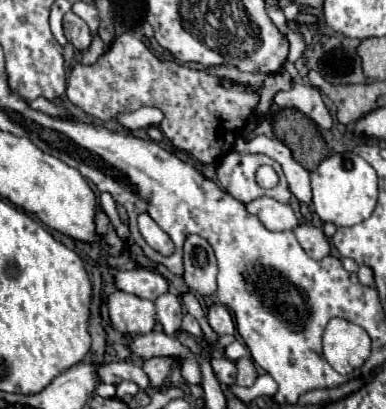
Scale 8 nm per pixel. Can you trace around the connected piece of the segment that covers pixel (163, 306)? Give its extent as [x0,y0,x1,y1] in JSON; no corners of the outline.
[155,292,183,336]

